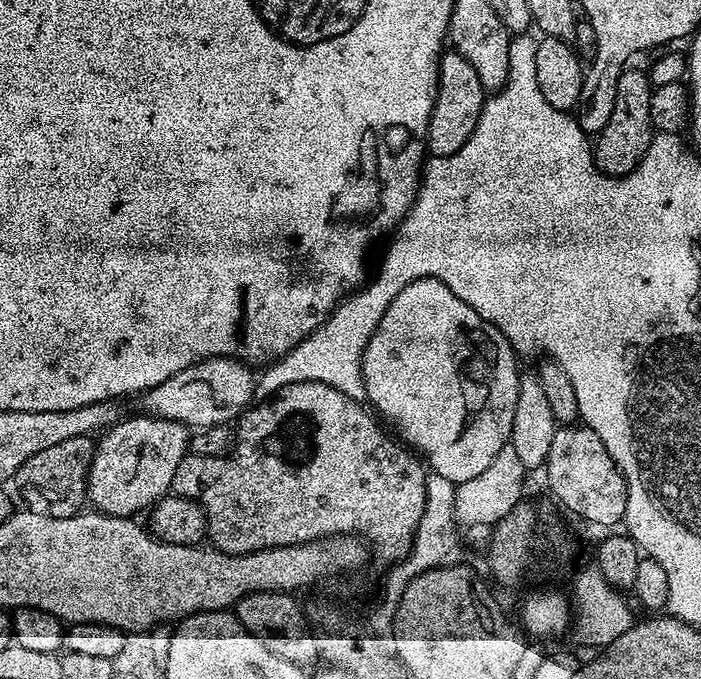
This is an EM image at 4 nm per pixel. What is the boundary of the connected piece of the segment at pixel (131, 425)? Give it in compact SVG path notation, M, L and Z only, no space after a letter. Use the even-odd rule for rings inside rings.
M139 414L121 418L118 423L99 437L92 454L92 468L88 472L86 500L95 511L108 516L135 517L135 512L151 509L157 500L169 495L174 474L190 452L190 429L186 424L163 420L157 416Z

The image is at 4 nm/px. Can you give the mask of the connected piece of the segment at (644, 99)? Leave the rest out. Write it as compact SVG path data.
M625 67L614 81L614 114L610 114L610 122L606 122L606 126L594 140L596 165L607 176L625 176L630 170L634 170L646 154L654 135L650 120L650 98L654 85L649 80L647 71L639 72L632 67Z

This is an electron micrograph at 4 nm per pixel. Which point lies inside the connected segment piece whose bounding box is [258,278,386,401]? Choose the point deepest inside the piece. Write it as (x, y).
(332, 353)

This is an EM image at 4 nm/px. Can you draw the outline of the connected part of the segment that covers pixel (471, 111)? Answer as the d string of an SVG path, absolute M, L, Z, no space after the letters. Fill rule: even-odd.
M448 50L440 57L438 65L438 83L436 101L432 107L432 116L428 120L426 148L432 156L452 156L474 134L474 126L478 126L478 118L484 109L486 90L482 82L478 82L478 74L474 74L474 66L462 58L454 50Z

